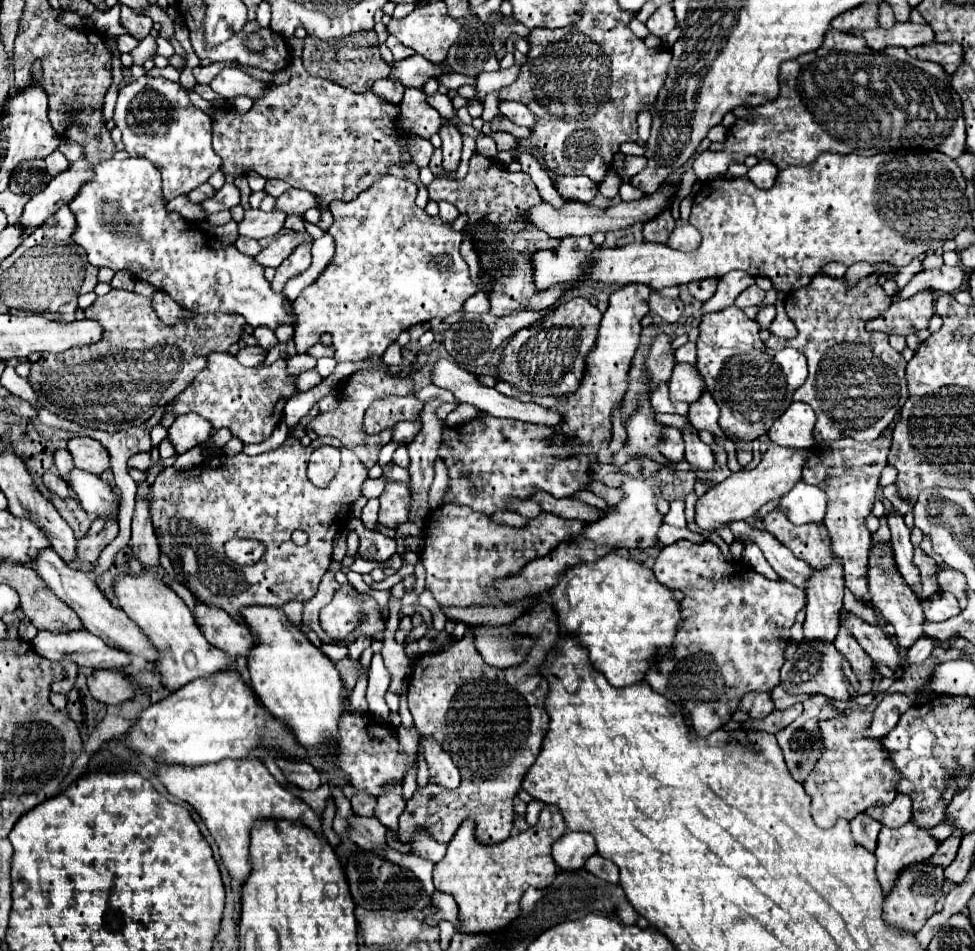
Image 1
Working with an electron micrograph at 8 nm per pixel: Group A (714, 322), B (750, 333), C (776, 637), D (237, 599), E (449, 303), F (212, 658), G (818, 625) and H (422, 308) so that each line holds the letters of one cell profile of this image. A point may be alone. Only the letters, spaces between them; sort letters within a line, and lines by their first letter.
A B
C
D
E H
F
G

